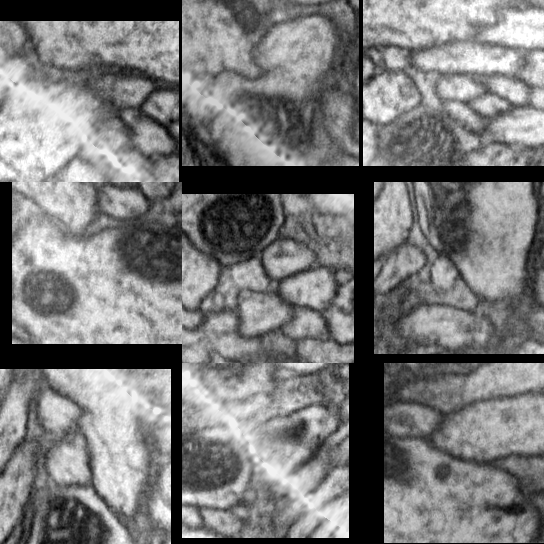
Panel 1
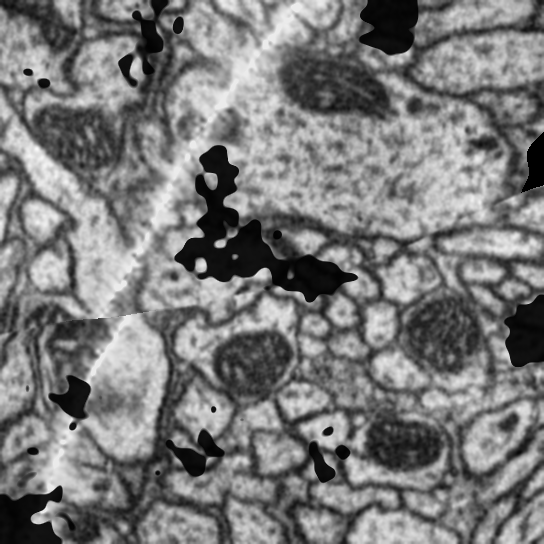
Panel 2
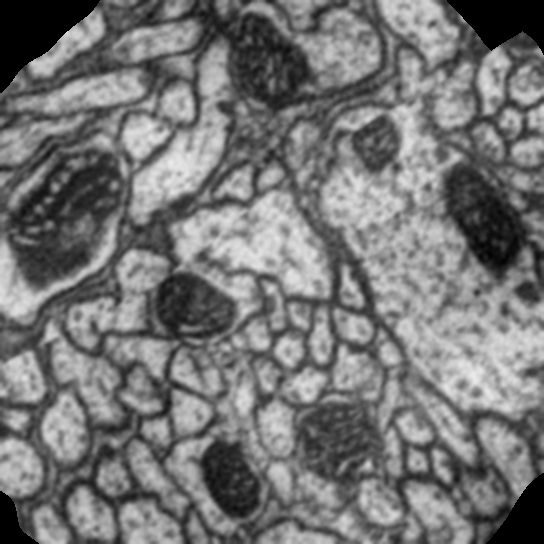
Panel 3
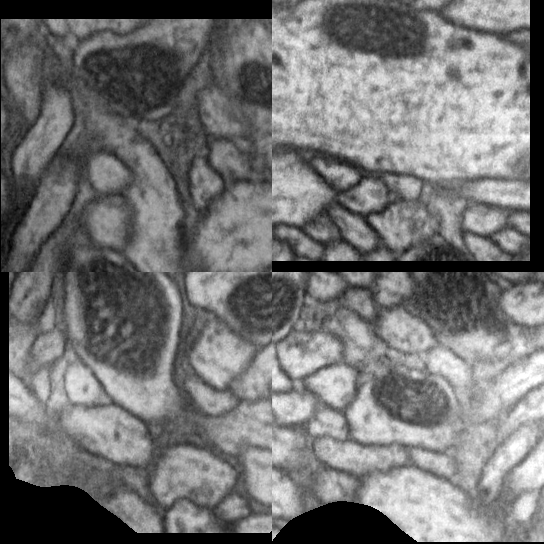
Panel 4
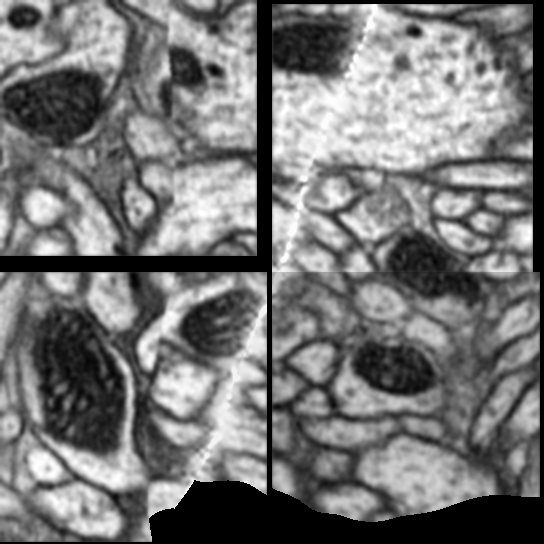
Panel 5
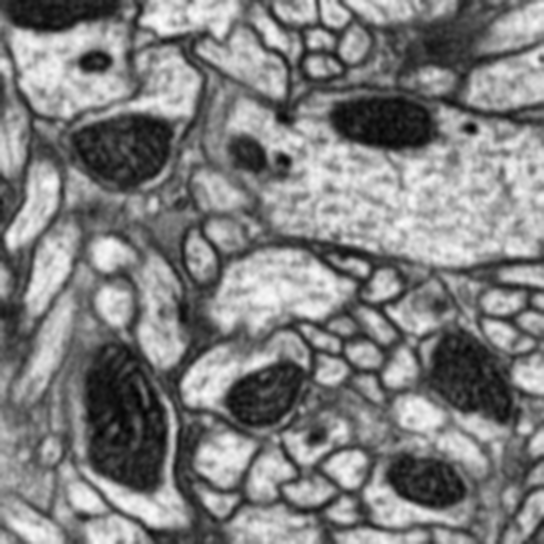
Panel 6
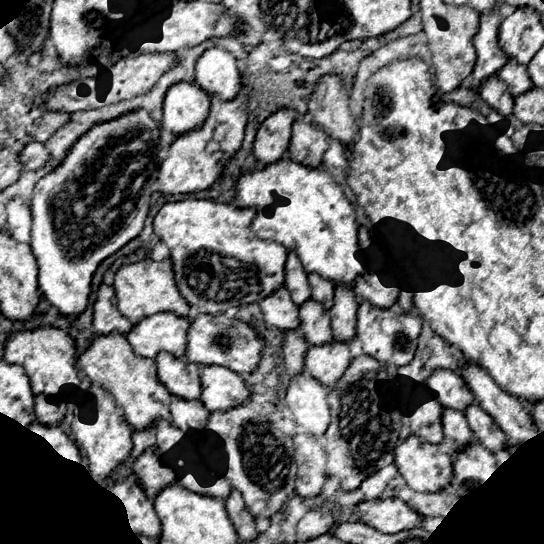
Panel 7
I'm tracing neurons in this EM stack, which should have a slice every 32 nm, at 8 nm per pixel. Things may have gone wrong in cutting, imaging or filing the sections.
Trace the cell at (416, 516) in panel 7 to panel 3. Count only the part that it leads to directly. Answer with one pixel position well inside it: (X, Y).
(290, 542)

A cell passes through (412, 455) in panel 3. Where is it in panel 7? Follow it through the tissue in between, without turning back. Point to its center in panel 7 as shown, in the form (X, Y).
(457, 435)

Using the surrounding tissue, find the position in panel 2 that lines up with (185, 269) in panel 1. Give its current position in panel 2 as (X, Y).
(198, 407)

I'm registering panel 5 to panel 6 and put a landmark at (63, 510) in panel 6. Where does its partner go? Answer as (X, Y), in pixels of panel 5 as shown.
(26, 481)

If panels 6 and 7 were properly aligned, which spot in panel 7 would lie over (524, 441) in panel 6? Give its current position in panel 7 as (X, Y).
(359, 497)

